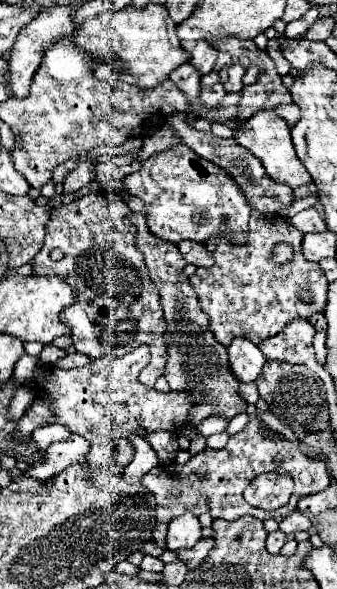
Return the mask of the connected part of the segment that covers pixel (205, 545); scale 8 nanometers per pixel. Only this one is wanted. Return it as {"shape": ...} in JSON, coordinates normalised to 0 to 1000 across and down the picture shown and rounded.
{"shape":[[[596,915],[573,932],[525,935],[525,949],[549,952],[561,966],[579,966],[596,959],[596,952],[614,946],[614,939],[632,932],[632,915]]]}

